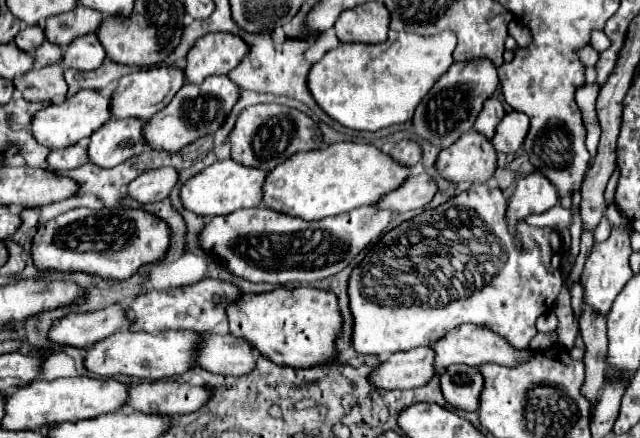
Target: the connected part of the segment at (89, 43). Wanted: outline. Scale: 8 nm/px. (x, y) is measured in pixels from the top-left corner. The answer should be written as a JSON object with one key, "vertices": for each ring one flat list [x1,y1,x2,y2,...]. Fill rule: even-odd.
{"vertices":[[88,33,84,37,78,37,64,49,64,63,78,71,94,71,98,69,106,59,106,51,100,45,96,33]]}

